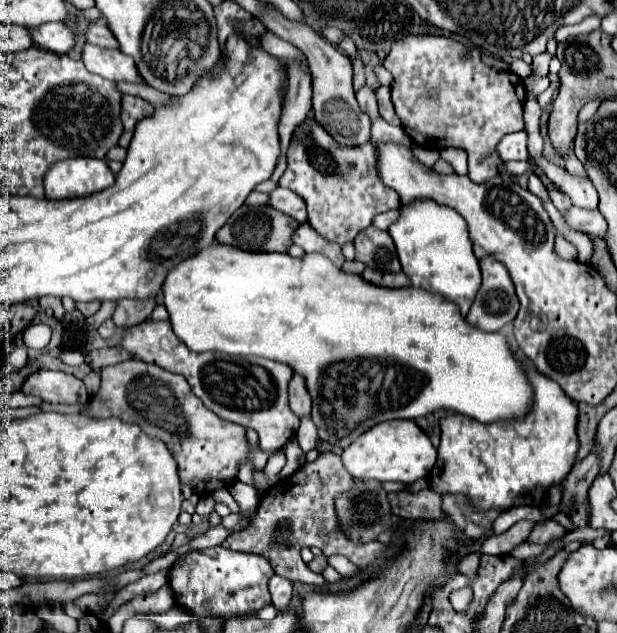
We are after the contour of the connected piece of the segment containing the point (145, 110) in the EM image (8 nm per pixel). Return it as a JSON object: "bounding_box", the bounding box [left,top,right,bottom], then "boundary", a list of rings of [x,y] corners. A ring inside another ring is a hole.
{"bounding_box":[120,96,154,148],"boundary":[[[124,96],[122,100],[122,122],[124,122],[124,134],[120,138],[120,146],[128,148],[132,134],[134,134],[134,126],[138,120],[150,116],[154,110],[154,106],[138,96]]]}

